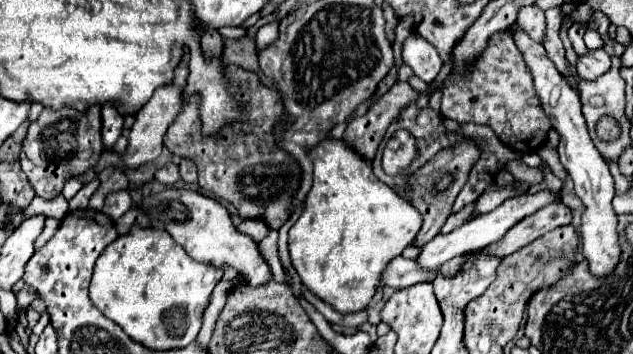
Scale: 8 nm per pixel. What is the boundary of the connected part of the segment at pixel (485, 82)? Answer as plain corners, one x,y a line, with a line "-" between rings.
511,31
495,33
487,49
475,59
467,77
451,77
443,89
441,115
459,123
479,123
495,131
495,135
517,153
535,153
547,141
551,123
533,89
533,79
521,59
521,51
513,43

